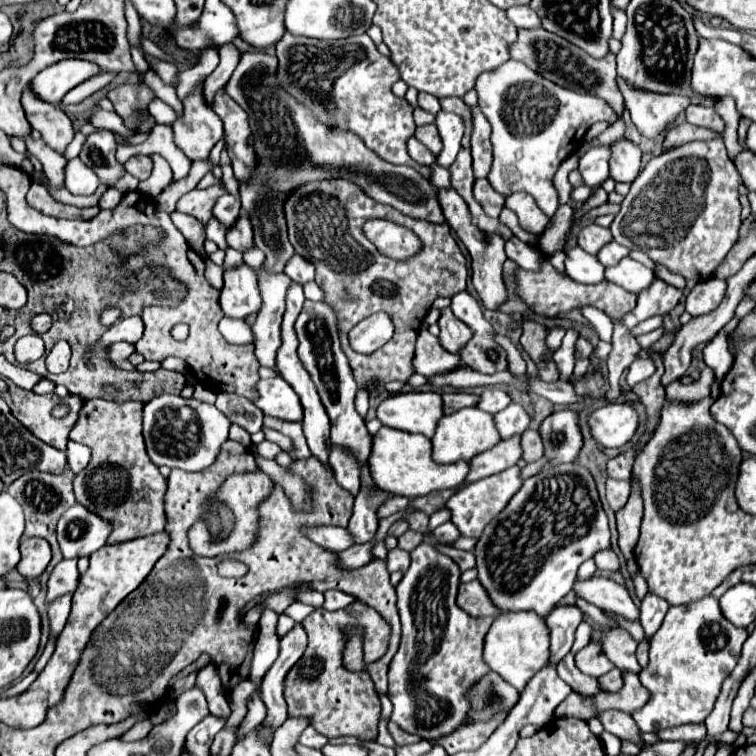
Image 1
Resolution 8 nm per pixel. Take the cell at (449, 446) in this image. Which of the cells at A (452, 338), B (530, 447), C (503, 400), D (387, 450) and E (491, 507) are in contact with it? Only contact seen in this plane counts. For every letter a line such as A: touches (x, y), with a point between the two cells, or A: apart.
A: apart
B: apart
C: touches (485, 411)
D: touches (440, 462)
E: apart

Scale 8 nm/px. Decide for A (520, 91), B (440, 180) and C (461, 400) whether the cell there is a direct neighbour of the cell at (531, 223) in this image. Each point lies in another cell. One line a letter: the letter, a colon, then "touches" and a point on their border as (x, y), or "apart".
A: touches (534, 199)
B: apart
C: apart

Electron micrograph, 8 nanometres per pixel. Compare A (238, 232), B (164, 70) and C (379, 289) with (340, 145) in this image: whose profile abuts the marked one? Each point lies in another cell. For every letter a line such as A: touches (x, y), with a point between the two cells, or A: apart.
A: touches (251, 224)
B: apart
C: touches (321, 180)

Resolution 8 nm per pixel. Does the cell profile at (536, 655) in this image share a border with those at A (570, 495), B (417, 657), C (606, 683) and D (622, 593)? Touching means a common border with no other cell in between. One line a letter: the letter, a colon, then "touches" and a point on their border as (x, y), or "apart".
A: touches (523, 610)
B: touches (483, 646)
C: apart
D: apart

